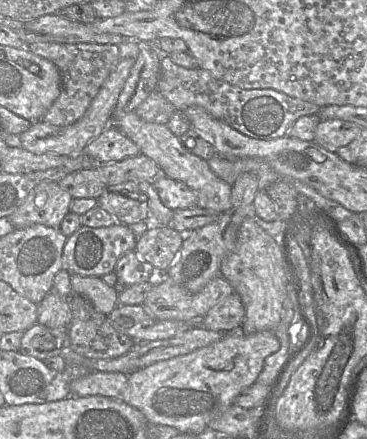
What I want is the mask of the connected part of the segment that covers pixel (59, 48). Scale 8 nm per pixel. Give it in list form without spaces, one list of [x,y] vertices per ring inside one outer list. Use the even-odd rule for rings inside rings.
[[[37,42],[26,46],[32,53],[54,63],[62,77],[61,93],[42,118],[55,126],[68,126],[79,120],[120,61],[118,46],[97,43]]]

